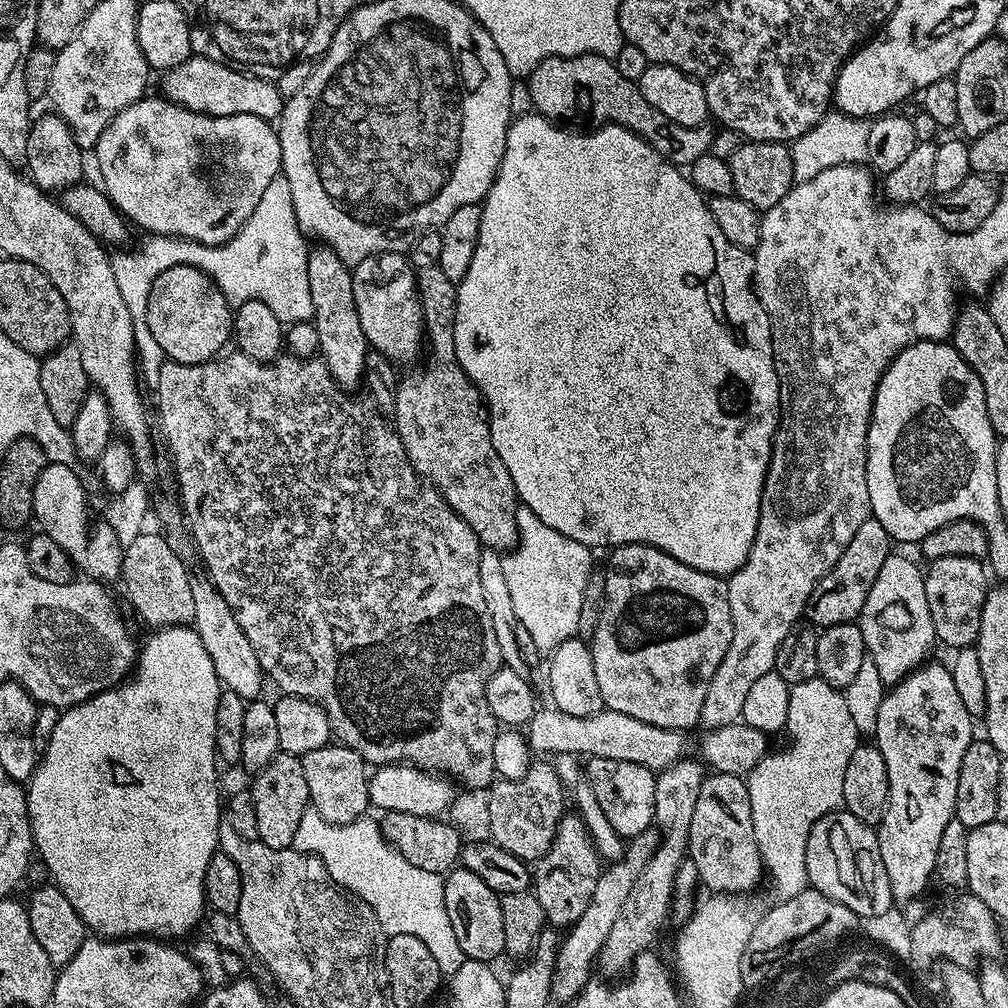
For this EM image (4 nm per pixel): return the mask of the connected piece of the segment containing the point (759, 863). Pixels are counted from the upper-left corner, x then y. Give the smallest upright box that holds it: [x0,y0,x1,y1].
[687,772,766,894]

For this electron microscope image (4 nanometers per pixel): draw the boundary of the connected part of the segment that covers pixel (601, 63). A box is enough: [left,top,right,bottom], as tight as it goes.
[526,56,713,166]

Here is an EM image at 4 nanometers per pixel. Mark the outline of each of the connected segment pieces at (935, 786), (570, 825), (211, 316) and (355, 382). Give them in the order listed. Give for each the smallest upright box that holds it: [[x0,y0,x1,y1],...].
[[874,662,974,901],[531,814,602,930],[144,264,233,364],[308,246,370,390]]

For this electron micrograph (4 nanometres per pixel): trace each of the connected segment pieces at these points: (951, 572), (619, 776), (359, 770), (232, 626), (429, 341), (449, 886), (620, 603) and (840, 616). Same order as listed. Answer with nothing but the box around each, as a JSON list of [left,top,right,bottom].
[[924,556,990,650],[586,758,656,838],[300,742,370,824],[191,575,266,702],[394,264,518,550],[444,866,506,962],[590,544,732,730],[803,518,894,630]]

